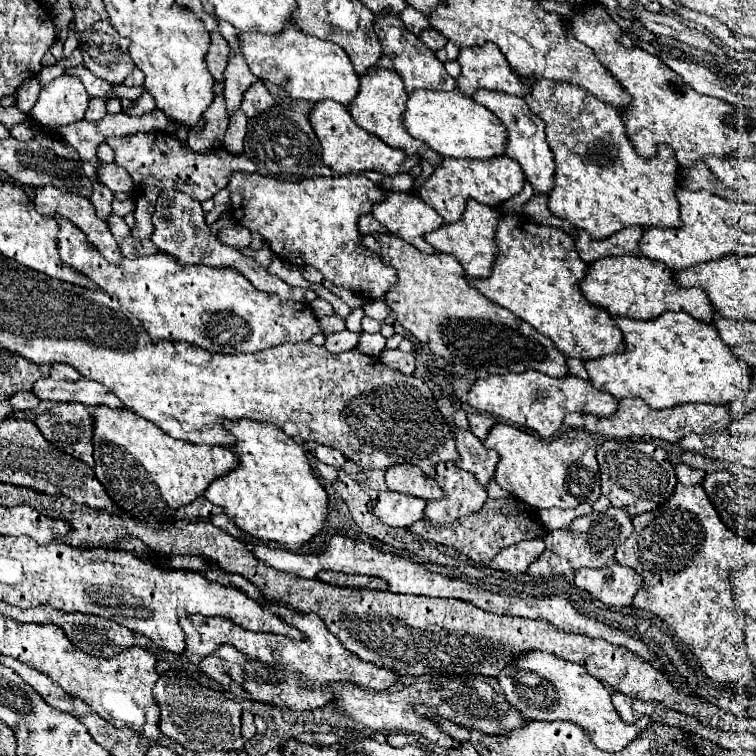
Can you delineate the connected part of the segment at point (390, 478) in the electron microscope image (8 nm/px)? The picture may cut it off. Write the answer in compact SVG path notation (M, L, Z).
M396 464L386 468L385 482L389 490L420 496L426 500L442 498L442 490L434 478L424 476L414 464Z

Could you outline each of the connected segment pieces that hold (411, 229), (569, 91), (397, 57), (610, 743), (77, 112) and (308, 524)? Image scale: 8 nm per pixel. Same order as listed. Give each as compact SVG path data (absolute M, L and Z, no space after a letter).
M384 192L384 202L372 206L372 216L388 228L388 232L400 236L420 252L436 252L424 242L424 234L442 226L442 218L434 208L424 204L418 194L412 192Z
M538 80L534 82L530 94L524 98L532 114L546 122L546 140L554 154L554 188L548 194L548 208L562 220L568 220L572 226L586 230L592 240L602 240L614 232L628 226L662 226L676 228L680 226L680 204L674 196L678 182L678 162L674 150L662 144L656 150L654 158L642 158L634 152L632 144L624 134L624 124L618 110L610 104L600 102L592 92L584 92L574 84Z
M384 12L382 16L378 16L374 22L374 32L380 38L382 52L392 60L396 72L402 76L406 92L412 92L418 88L426 88L426 90L454 90L456 88L456 80L448 76L448 72L444 72L444 64L436 58L436 54L430 48L426 48L426 44L418 40L418 36L406 30L400 14Z
M528 652L516 664L504 668L498 676L498 682L506 694L506 700L520 710L528 720L568 720L590 732L592 742L606 752L618 752L628 746L648 724L648 716L628 724L620 720L620 714L612 706L608 688L586 672L584 666L568 662L564 658L546 654L546 652Z
M64 74L42 88L30 114L44 128L66 126L84 118L88 100L90 96L80 78Z
M224 420L224 428L234 436L232 446L238 456L238 466L216 478L204 496L214 506L234 516L236 526L250 536L298 550L322 530L328 514L326 490L312 474L304 450L274 424L262 424L258 420Z

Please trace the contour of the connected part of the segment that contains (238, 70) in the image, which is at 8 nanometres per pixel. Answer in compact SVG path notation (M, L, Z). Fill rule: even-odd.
M230 52L228 58L228 66L224 70L224 100L226 100L226 108L228 108L228 116L232 114L232 110L236 110L240 106L240 98L244 94L244 90L248 88L248 84L254 84L258 78L248 72L248 64L244 62L244 58L238 52Z

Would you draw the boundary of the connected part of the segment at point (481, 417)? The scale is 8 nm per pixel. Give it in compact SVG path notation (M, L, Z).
M468 414L468 422L470 422L470 432L476 434L480 440L484 440L488 436L488 430L498 422L496 416L488 416L488 414Z

